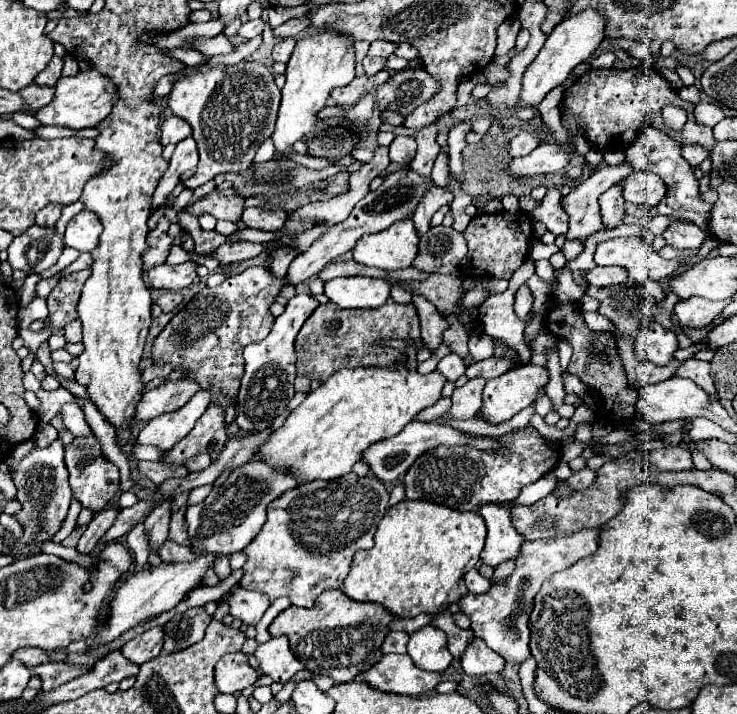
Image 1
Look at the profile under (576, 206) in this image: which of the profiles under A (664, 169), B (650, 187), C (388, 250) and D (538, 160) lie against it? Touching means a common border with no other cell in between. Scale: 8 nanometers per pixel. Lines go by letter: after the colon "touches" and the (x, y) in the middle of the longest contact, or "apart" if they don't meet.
A: touches (629, 165)
B: touches (625, 177)
C: apart
D: apart

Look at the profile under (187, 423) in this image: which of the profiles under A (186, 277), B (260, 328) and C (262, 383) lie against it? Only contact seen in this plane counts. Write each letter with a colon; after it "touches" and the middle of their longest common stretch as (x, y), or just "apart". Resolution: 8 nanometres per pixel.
A: apart
B: touches (205, 390)
C: apart

